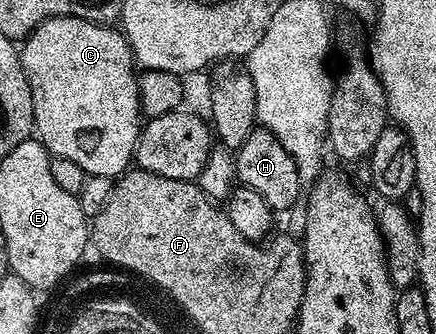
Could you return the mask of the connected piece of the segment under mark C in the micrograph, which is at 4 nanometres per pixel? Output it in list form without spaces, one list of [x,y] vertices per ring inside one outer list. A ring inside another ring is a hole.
[[[47,18],[20,46],[24,76],[32,88],[34,129],[43,146],[55,158],[72,160],[87,176],[108,176],[112,180],[126,173],[134,162],[134,149],[142,133],[144,115],[138,99],[138,74],[134,53],[121,29],[83,18]]]

